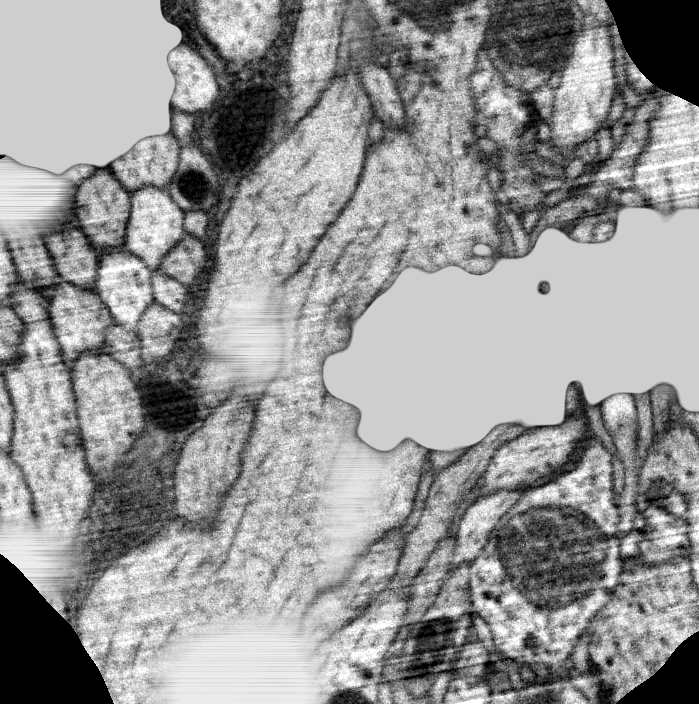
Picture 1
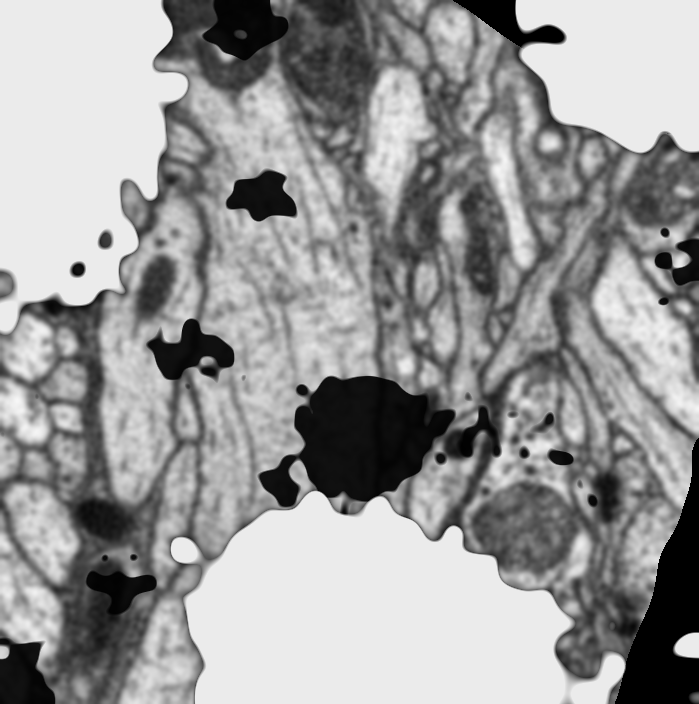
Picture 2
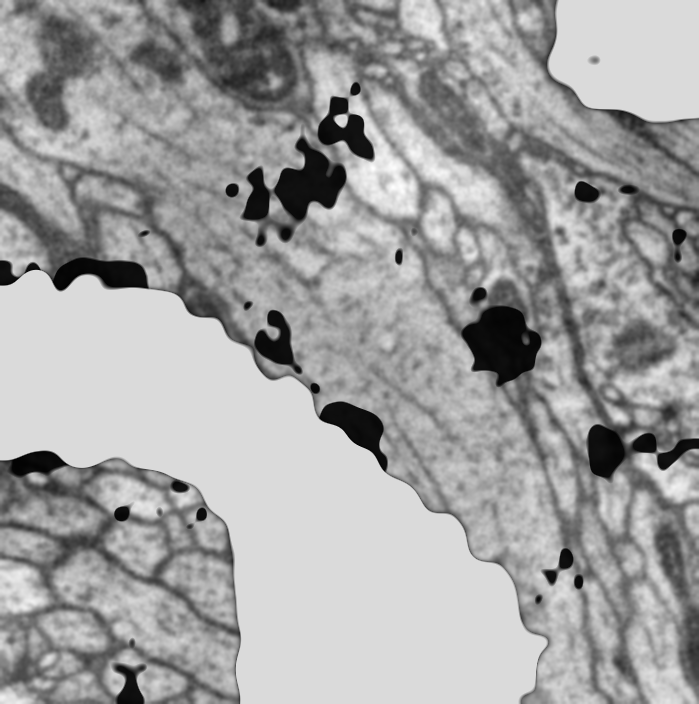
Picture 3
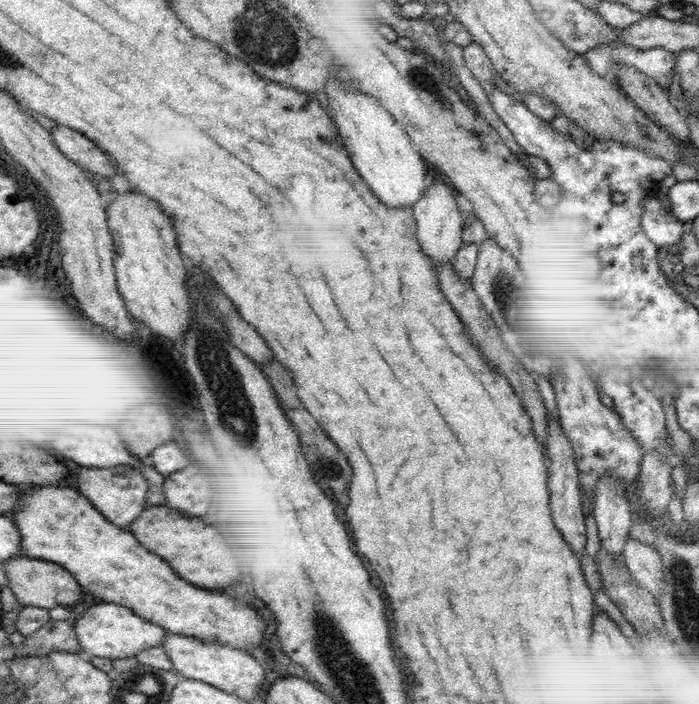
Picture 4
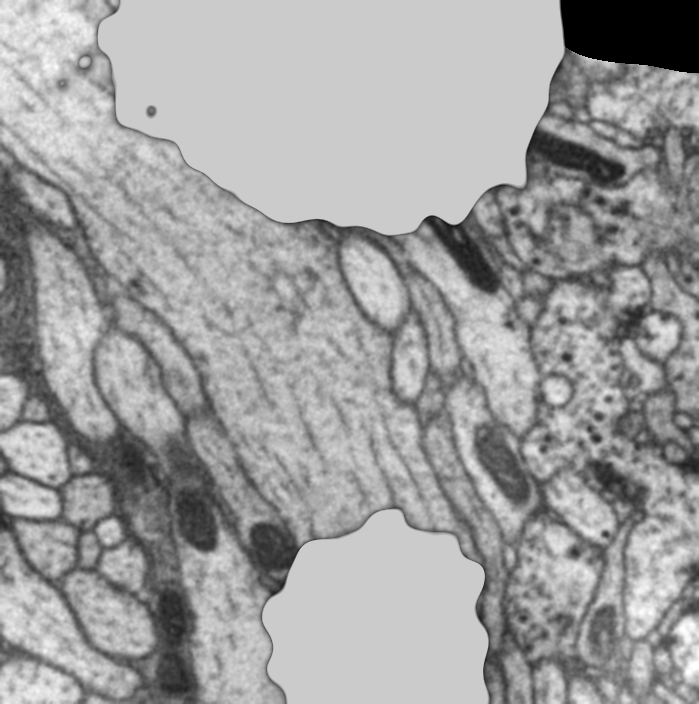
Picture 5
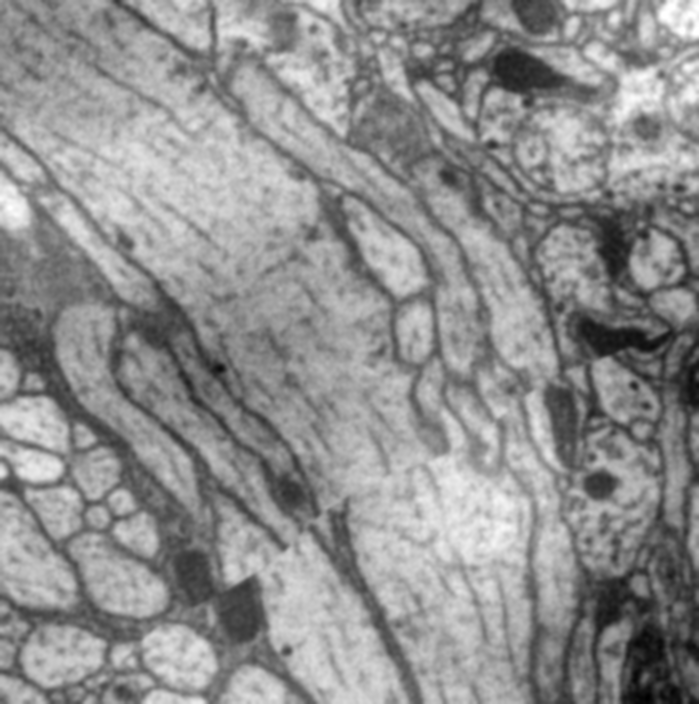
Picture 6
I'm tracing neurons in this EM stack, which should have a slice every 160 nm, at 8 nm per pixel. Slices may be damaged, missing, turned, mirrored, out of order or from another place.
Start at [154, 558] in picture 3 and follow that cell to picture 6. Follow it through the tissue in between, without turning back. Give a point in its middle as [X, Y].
[61, 508]

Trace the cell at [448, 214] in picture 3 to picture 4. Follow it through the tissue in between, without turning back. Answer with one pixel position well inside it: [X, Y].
[440, 234]

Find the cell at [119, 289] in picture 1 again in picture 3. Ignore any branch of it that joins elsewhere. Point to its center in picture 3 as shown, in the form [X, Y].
[120, 494]

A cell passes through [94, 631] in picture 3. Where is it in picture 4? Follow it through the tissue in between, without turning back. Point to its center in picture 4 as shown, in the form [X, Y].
[38, 583]

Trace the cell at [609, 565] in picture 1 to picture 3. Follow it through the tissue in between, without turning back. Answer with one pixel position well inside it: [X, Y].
[630, 334]

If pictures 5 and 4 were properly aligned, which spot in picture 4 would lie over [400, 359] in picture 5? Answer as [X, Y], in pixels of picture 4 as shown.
[429, 257]

